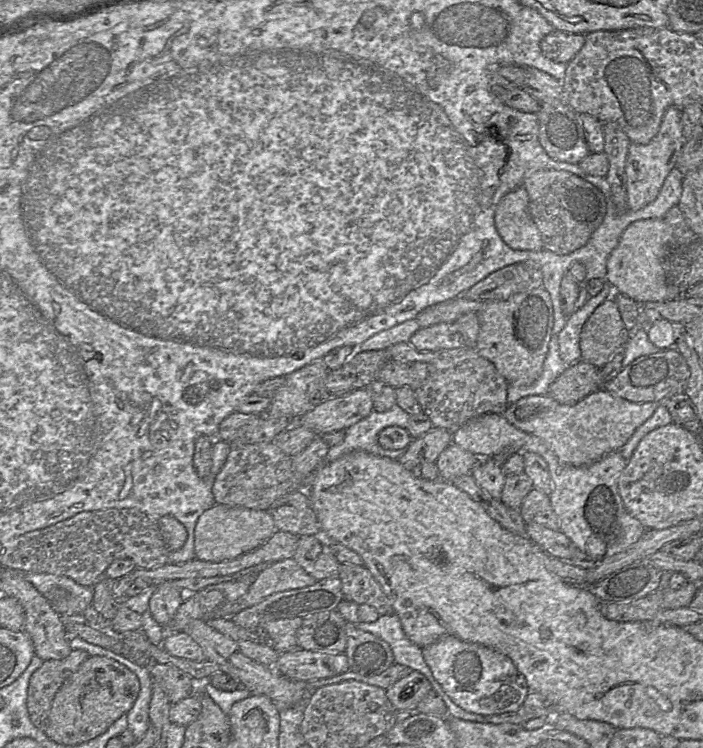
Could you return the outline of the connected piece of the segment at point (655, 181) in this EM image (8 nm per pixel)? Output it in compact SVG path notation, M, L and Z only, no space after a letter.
M670 106L663 116L658 133L648 144L630 143L625 165L628 209L637 211L653 202L666 177L676 166L680 151L686 141L682 132L681 119L682 110L676 106Z

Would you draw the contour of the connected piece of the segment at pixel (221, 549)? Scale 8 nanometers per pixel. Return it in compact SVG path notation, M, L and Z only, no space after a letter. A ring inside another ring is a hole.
M216 504L197 520L194 530L195 558L214 563L232 560L262 545L275 531L268 511Z

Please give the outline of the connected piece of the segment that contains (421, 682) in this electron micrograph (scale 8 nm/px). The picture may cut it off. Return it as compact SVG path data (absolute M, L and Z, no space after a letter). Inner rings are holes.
M418 671L396 681L386 689L386 696L398 712L415 712L419 702L432 690L428 679Z

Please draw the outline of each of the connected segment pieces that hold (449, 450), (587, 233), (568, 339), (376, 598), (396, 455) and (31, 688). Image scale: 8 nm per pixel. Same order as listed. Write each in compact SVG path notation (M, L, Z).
M451 443L436 460L439 478L452 481L456 477L470 474L479 461L479 457Z
M537 170L525 178L522 186L527 191L529 214L540 231L543 249L559 255L584 246L607 213L608 199L601 190L568 171Z
M605 280L603 289L596 296L590 297L581 308L566 318L564 328L557 335L559 355L566 365L570 366L575 362L582 361L579 345L582 327L596 308L606 299L612 298L613 295L613 287Z
M340 564L338 577L341 580L344 599L358 605L369 605L380 616L394 614L391 601L364 565Z
M397 404L386 412L372 411L366 418L352 425L344 431L341 443L330 447L323 463L330 463L338 458L355 452L363 451L377 456L388 457L398 460L405 449L386 450L378 443L379 433L391 426L406 428L409 422L409 414L402 410Z
M83 650L72 652L61 660L46 660L31 675L28 686L27 710L31 722L45 732L54 697L65 681L90 657Z

